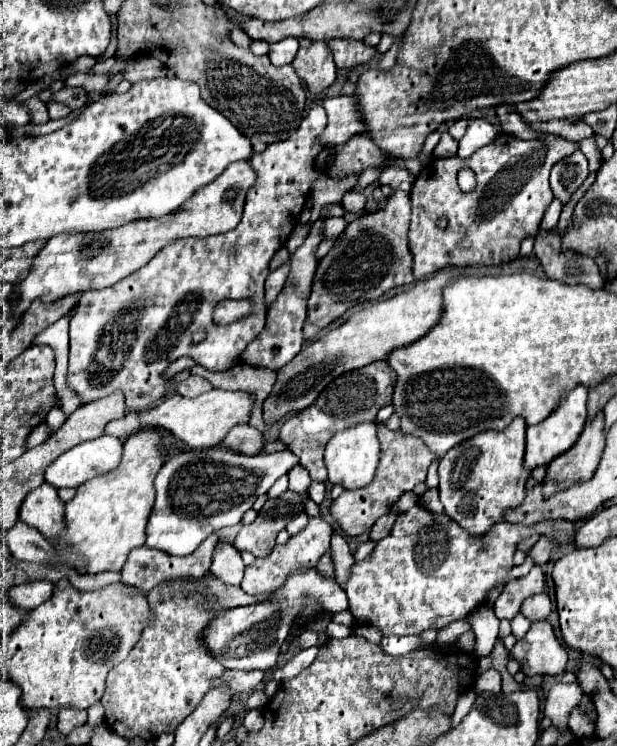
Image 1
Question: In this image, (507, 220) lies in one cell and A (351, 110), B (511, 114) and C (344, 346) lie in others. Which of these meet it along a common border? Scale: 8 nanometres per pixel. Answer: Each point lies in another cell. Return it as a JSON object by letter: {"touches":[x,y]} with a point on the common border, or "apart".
{"A":"apart","B":{"touches":[519,137]},"C":{"touches":[428,276]}}

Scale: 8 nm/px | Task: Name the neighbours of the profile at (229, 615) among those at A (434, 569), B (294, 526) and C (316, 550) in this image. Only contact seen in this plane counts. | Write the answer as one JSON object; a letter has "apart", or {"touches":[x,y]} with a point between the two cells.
{"A":{"touches":[346,596]},"B":"apart","C":{"touches":[292,575]}}

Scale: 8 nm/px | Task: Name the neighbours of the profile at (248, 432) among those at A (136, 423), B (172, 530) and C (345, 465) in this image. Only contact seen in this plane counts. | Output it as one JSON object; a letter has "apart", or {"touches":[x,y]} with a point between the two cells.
{"A":{"touches":[231,429]},"B":{"touches":[241,452]},"C":"apart"}

